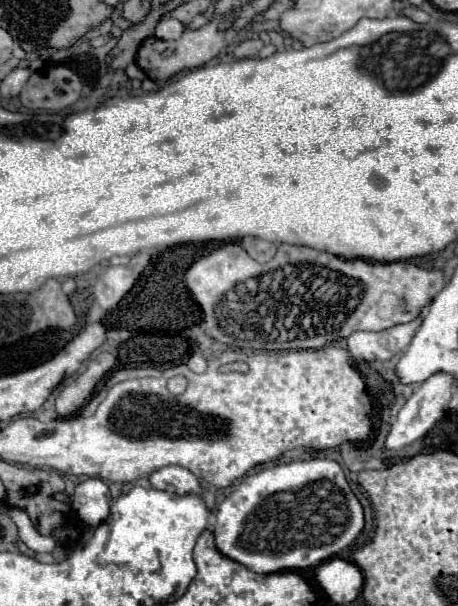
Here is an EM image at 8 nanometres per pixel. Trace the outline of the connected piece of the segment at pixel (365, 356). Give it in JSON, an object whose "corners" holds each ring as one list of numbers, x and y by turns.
{"corners":[[417,317,409,323,393,325,385,331,377,331,377,333,355,331,353,335,349,335,345,339,347,341,347,351,351,353,351,357,363,359,363,361,369,361,369,363,371,361,387,361,393,355,407,349,415,331,419,329,421,321,423,319]]}

